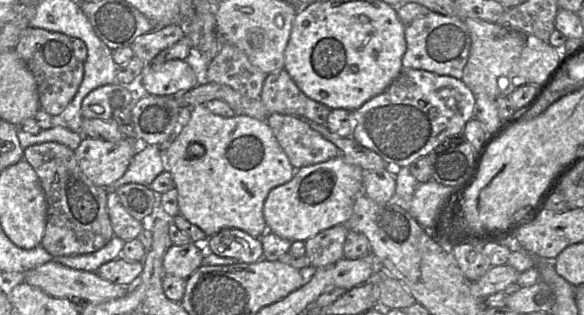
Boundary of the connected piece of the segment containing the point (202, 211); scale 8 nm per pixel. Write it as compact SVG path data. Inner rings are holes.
M205 104L191 108L188 123L180 127L164 153L166 169L170 172L178 192L179 214L200 228L209 238L223 229L240 229L254 238L261 238L267 231L264 218L264 202L269 192L289 182L295 169L279 145L266 120L246 115L224 118L212 113ZM199 143L205 149L202 156L188 154L188 146Z

